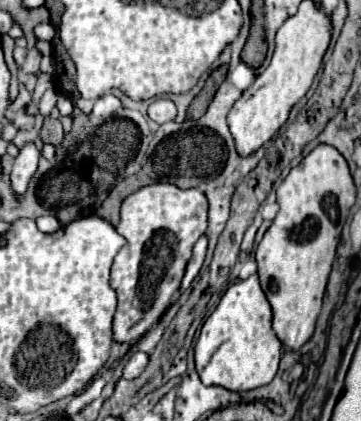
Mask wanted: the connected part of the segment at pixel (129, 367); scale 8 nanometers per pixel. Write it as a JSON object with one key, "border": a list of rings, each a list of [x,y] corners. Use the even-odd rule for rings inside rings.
{"border":[[[138,351],[138,353],[134,353],[134,355],[130,357],[130,361],[126,363],[122,377],[124,377],[124,379],[134,379],[134,377],[138,377],[138,375],[146,369],[146,365],[148,365],[148,355],[142,353],[142,351]]]}

